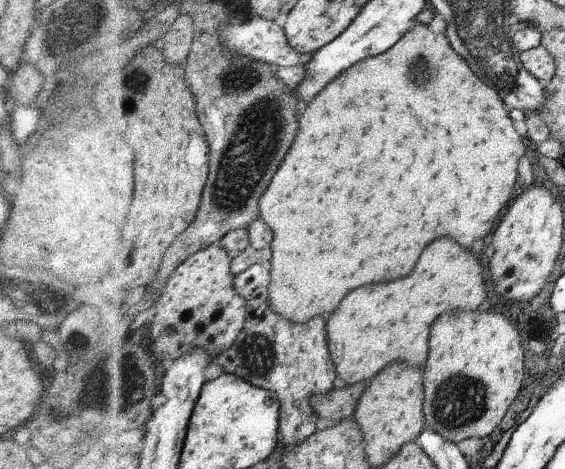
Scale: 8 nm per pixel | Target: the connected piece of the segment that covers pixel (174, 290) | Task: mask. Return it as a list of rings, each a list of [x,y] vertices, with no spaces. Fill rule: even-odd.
[[[211,245],[174,272],[153,311],[151,350],[156,358],[172,363],[202,349],[209,351],[217,364],[218,358],[234,346],[246,330],[250,310],[247,297],[236,287],[239,275],[234,273],[234,259],[225,247]]]

